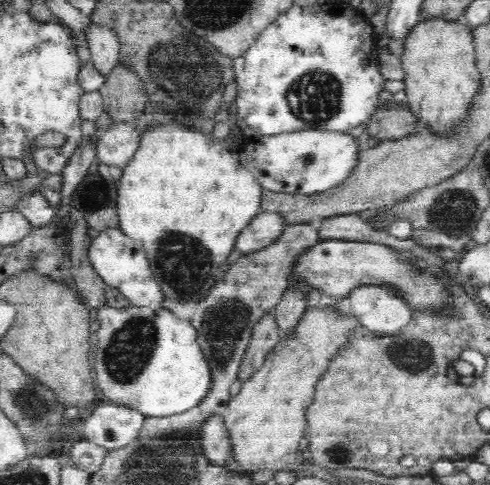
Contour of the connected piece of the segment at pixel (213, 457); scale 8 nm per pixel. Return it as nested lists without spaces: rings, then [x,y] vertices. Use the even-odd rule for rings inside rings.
[[[214,415],[202,425],[202,445],[208,461],[213,465],[232,463],[231,442],[222,420],[222,416]]]

